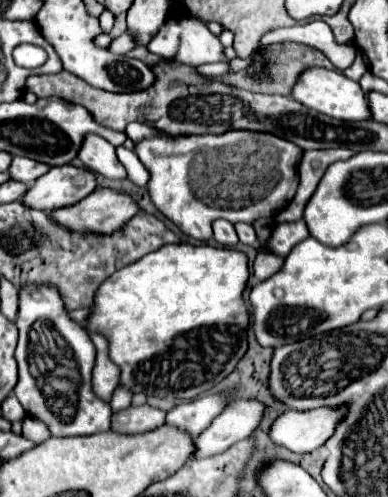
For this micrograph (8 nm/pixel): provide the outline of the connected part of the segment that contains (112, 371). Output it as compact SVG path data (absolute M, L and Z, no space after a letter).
M91 334L91 340L97 348L95 356L95 368L93 368L93 392L109 402L113 390L119 386L119 370L107 356L107 340L99 334Z

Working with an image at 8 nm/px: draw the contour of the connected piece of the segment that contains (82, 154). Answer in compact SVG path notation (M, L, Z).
M89 134L83 140L83 146L79 150L79 160L93 172L103 174L111 180L123 180L127 178L127 172L123 164L119 162L115 154L115 146L109 144L105 138Z

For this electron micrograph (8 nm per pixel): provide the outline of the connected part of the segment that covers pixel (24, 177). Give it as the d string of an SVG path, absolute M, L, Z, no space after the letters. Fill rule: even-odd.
M15 156L13 164L9 166L9 176L17 182L23 182L25 186L31 186L39 176L43 176L49 170L47 164L41 164L37 160L31 158L23 158L23 156Z

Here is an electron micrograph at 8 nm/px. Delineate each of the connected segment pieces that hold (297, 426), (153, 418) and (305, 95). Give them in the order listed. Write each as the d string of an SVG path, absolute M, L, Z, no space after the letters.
M315 408L307 412L285 410L269 428L273 444L295 454L317 450L345 416L345 408Z
M129 406L113 414L111 430L117 434L143 434L159 428L165 422L165 412L151 406Z
M325 68L305 70L293 88L293 98L299 100L301 104L305 104L325 116L333 116L337 120L371 120L369 102L363 94L359 82L345 78L341 72L335 72L335 70L325 70Z

